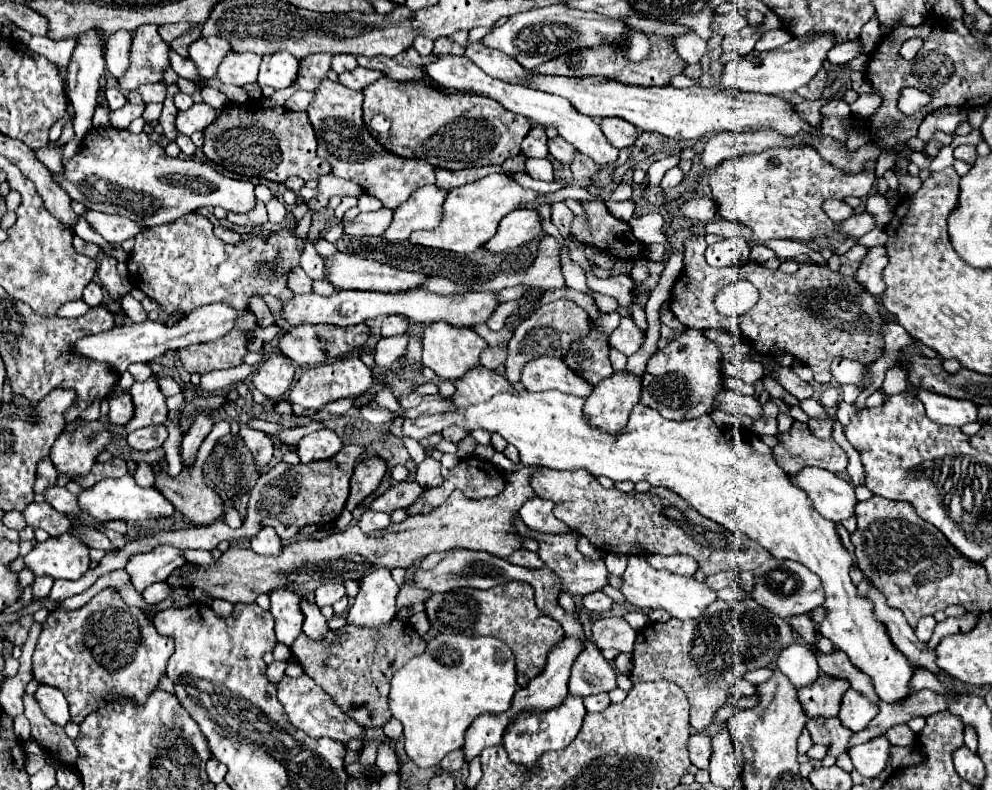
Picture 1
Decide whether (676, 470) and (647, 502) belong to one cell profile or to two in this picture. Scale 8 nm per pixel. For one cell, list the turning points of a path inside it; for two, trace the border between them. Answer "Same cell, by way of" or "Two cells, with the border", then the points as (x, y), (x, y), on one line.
Two cells, with the border (653, 486), (667, 487), (675, 491), (680, 497), (683, 497), (690, 503), (700, 515), (704, 515), (707, 518)

